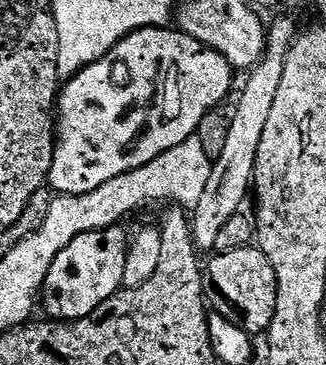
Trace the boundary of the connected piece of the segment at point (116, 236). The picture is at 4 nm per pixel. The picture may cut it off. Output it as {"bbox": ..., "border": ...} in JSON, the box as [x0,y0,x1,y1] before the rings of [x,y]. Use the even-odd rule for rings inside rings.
{"bbox":[40,227,128,321],"border":[[[122,227],[113,229],[94,229],[91,233],[80,235],[52,259],[52,267],[48,267],[48,275],[42,284],[40,294],[40,305],[46,308],[45,316],[56,321],[75,321],[84,319],[100,307],[111,295],[123,288],[124,263],[126,262],[126,251],[128,248],[128,233]]]}

